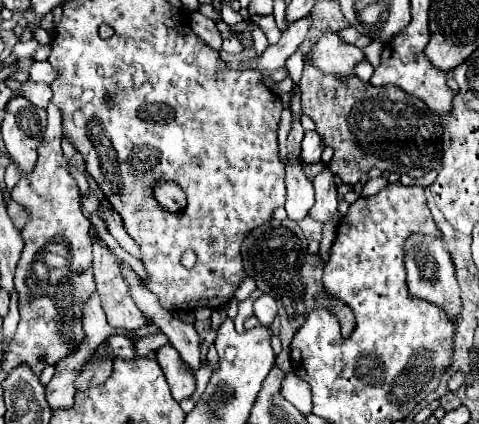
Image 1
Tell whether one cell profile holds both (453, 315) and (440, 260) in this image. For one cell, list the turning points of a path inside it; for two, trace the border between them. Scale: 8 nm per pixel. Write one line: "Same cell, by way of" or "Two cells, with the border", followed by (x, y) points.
Same cell, by way of (446, 287)

